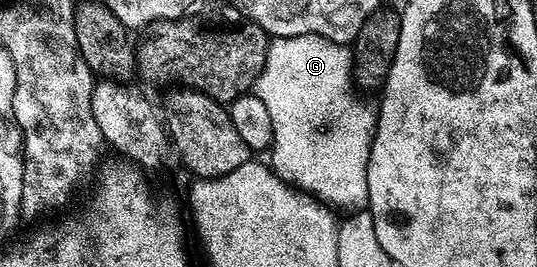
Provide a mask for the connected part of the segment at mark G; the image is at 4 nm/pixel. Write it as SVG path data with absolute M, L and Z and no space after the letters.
M305 34L274 38L267 45L261 75L252 88L257 98L268 104L268 116L272 116L274 145L269 151L268 162L274 173L338 212L365 211L370 204L368 156L372 152L378 115L375 107L354 95L354 86L356 73L351 47L321 38L319 34Z

